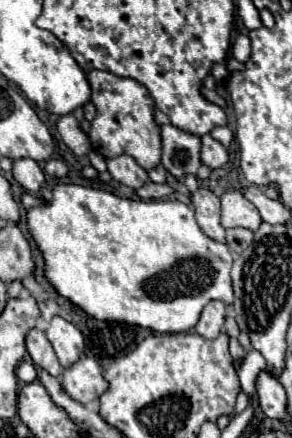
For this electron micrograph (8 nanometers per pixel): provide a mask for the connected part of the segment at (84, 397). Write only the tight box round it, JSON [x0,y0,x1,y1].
[61,359,107,405]

